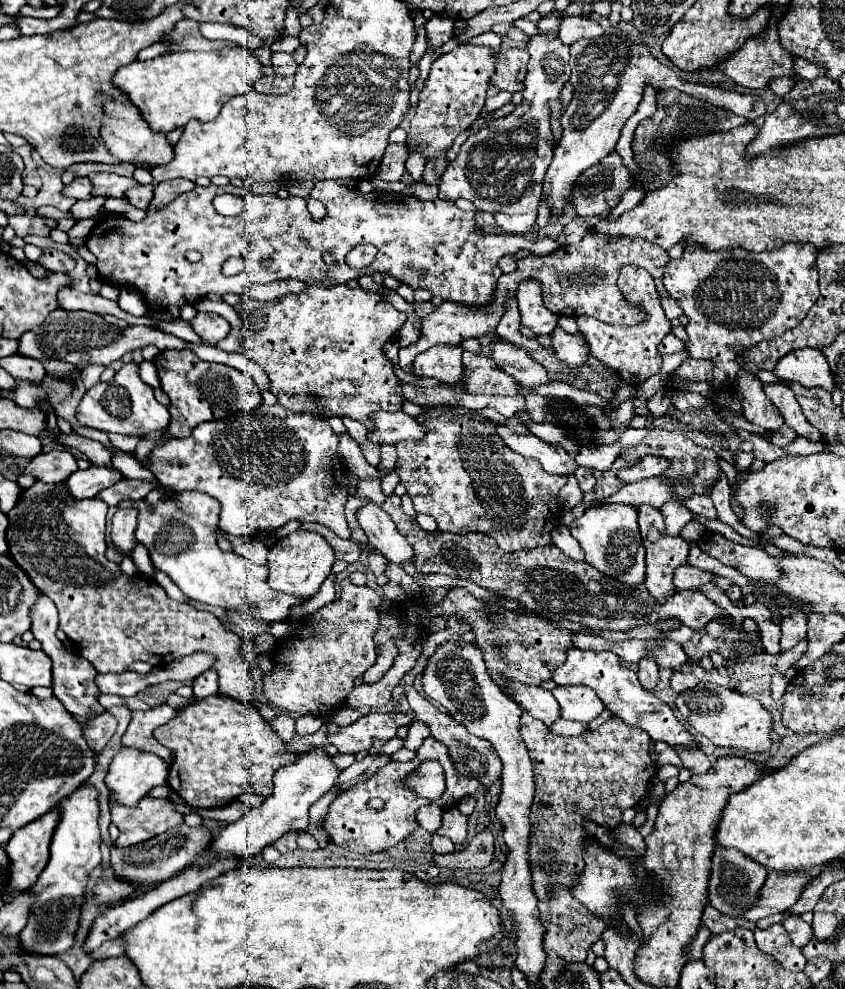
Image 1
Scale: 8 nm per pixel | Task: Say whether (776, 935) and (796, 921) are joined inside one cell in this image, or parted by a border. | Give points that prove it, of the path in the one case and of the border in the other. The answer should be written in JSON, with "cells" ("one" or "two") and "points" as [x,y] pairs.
{"cells":"two","points":[[782,924],[784,925],[784,928],[788,931],[789,937],[792,939],[793,945],[802,949]]}

